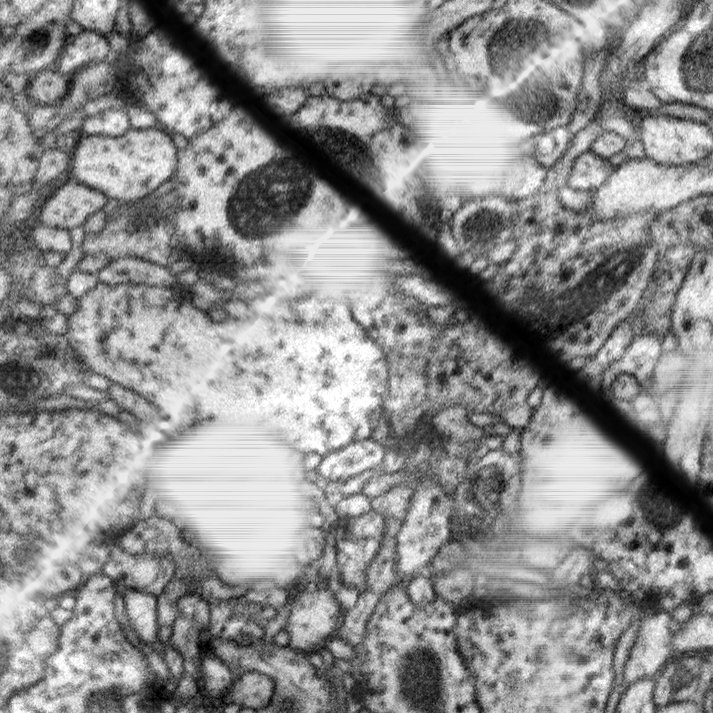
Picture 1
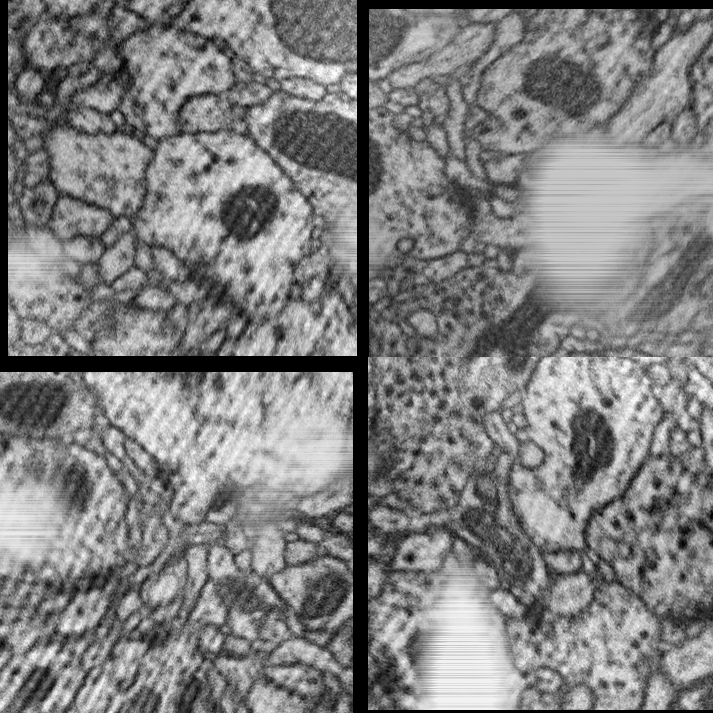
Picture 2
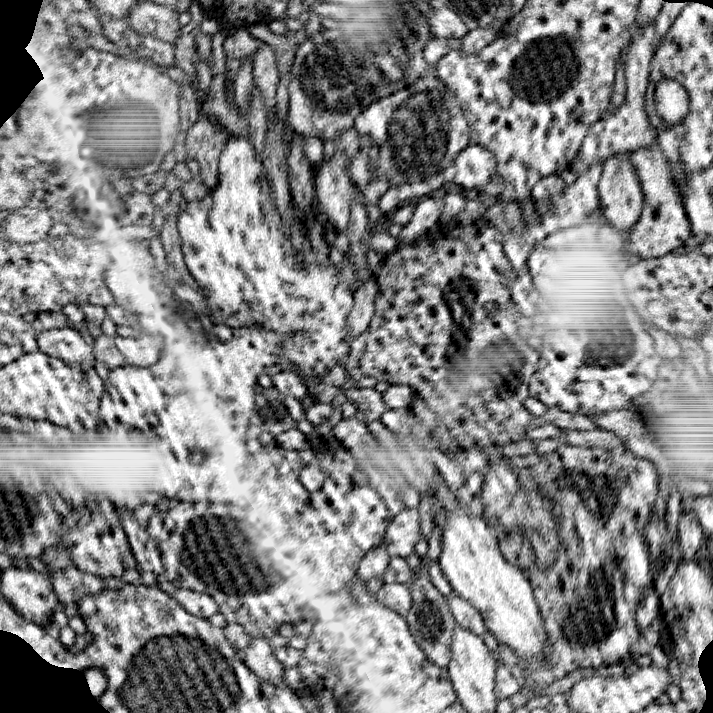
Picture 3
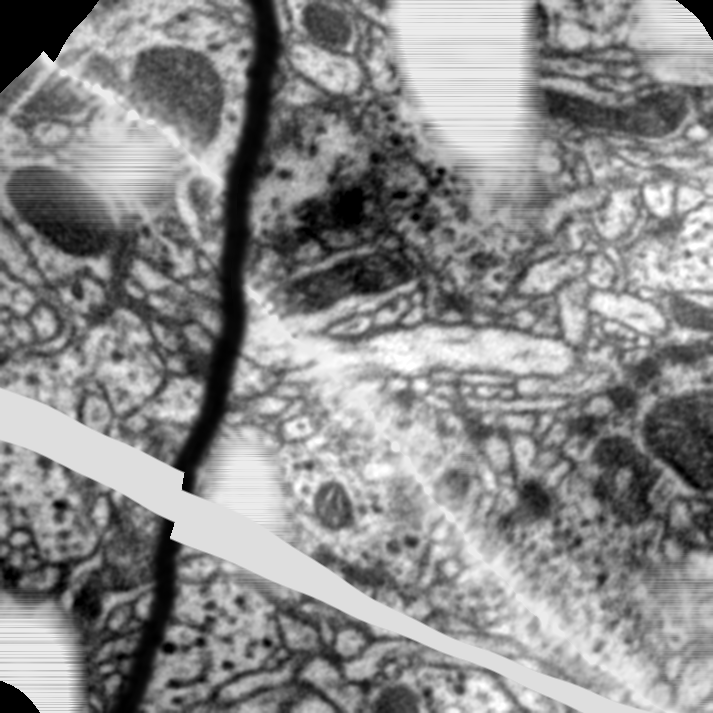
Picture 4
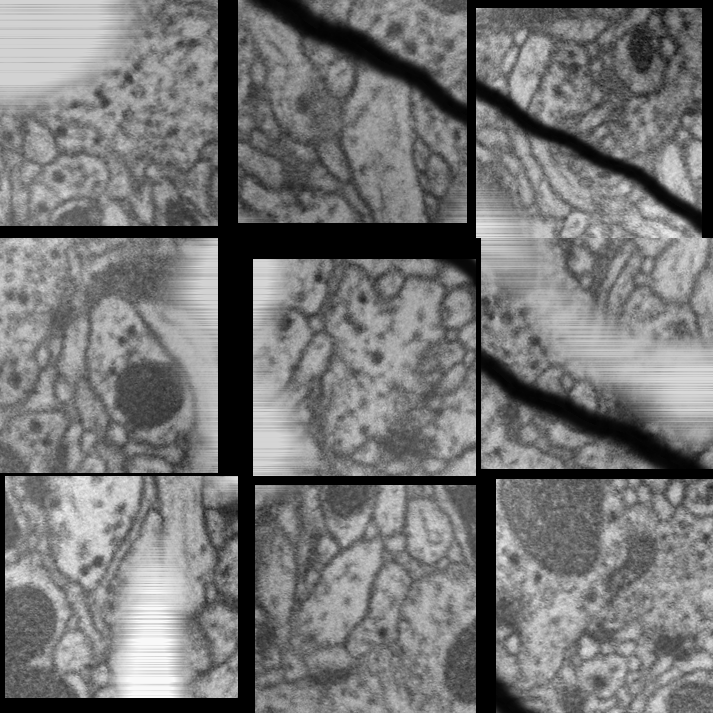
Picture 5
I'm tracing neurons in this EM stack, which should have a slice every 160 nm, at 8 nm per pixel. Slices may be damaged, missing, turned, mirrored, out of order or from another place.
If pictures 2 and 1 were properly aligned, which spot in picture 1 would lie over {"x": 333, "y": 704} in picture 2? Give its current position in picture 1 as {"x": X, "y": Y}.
{"x": 327, "y": 706}

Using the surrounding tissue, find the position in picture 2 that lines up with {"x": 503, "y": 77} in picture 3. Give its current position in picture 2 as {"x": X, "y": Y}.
{"x": 408, "y": 636}

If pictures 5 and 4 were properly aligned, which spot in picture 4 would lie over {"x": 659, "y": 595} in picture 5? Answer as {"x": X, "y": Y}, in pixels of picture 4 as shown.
{"x": 571, "y": 501}

